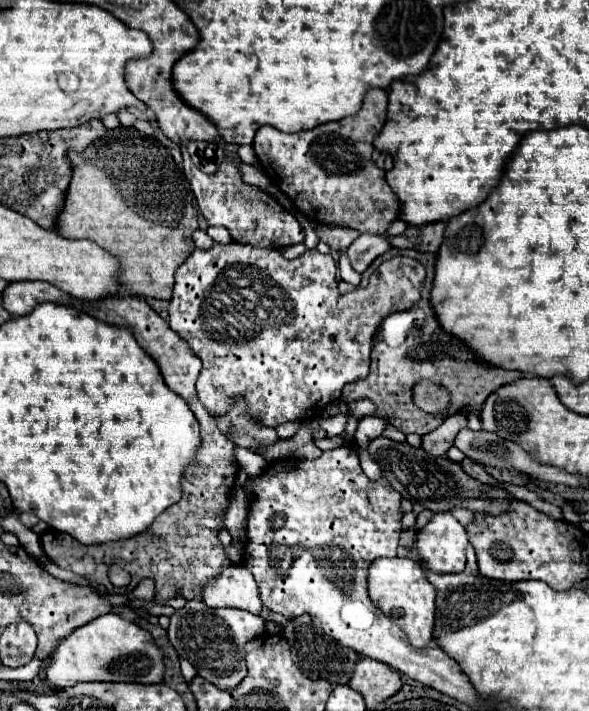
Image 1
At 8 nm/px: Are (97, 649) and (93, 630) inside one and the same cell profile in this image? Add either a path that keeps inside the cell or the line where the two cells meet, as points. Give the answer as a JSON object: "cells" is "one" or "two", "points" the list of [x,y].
{"cells":"one","points":[[96,640]]}

